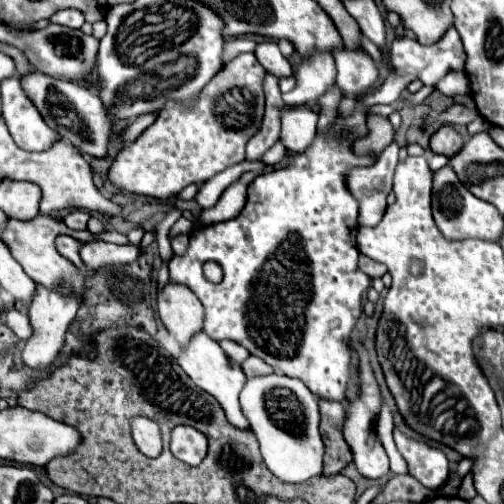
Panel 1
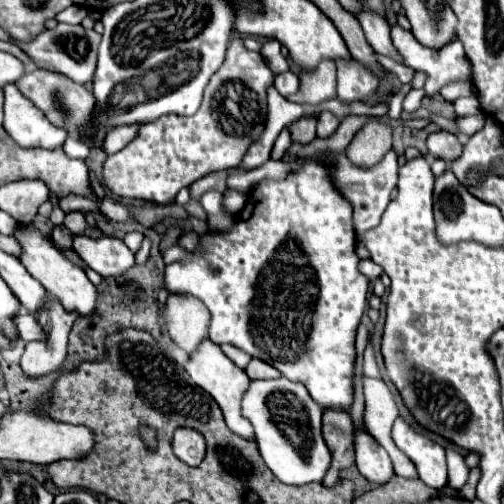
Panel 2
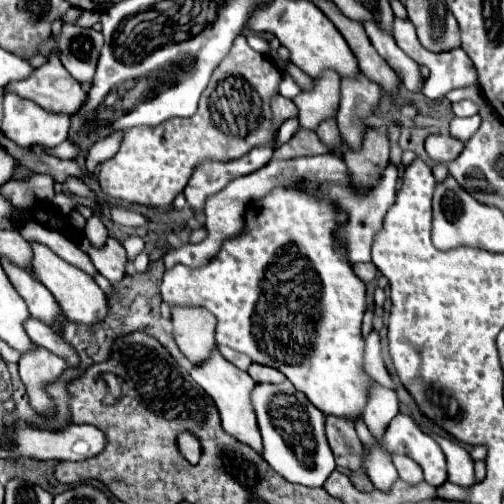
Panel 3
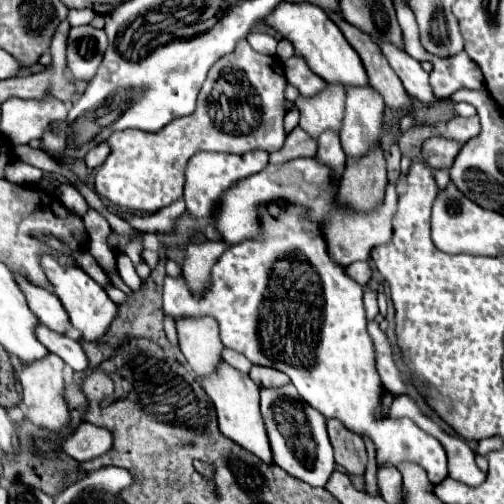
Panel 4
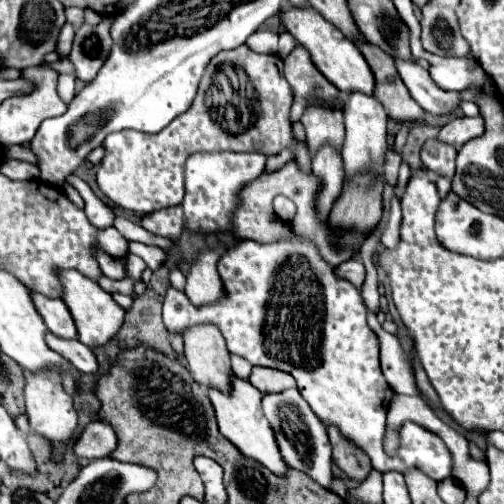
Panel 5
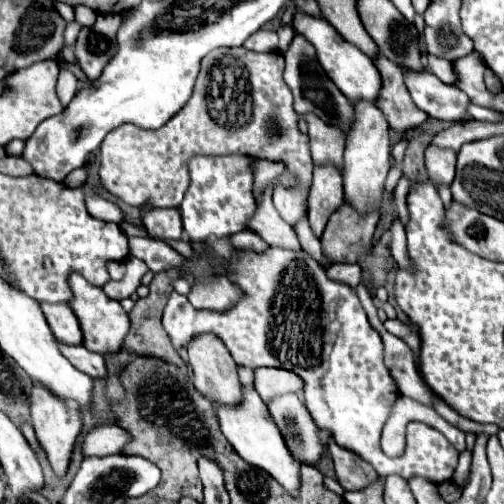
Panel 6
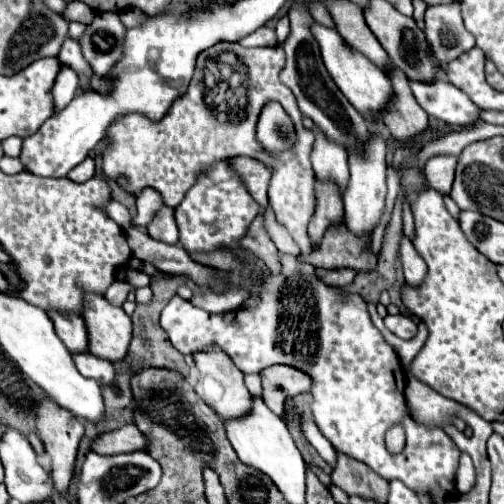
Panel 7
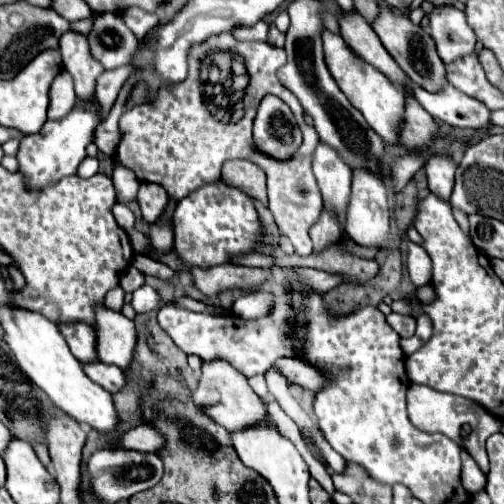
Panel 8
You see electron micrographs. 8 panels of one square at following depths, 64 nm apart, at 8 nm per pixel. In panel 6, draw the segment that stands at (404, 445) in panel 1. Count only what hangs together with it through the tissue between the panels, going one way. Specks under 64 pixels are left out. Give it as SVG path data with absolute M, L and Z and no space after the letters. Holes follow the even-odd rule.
M270 248L264 254L254 252L240 252L238 256L230 258L228 264L228 278L244 290L244 298L224 312L212 312L212 310L196 310L186 296L172 292L168 298L168 304L164 308L164 330L168 332L172 346L176 350L188 348L194 336L202 336L212 332L214 336L220 336L228 352L232 354L234 362L238 366L246 366L250 370L256 370L260 366L276 366L296 372L304 380L304 400L306 408L312 414L316 426L336 440L336 444L342 444L342 448L348 448L350 452L356 452L362 460L370 462L378 476L386 478L390 474L398 474L404 480L412 480L416 476L426 478L430 482L448 482L458 466L458 450L446 440L446 436L432 426L424 422L410 422L406 428L406 452L400 458L388 458L380 450L380 434L386 424L386 420L392 414L392 404L396 402L398 384L392 380L386 364L384 364L384 346L380 340L380 334L368 324L366 312L356 296L356 292L348 284L340 284L334 280L328 280L324 274L324 268L304 250L292 252L282 248Z

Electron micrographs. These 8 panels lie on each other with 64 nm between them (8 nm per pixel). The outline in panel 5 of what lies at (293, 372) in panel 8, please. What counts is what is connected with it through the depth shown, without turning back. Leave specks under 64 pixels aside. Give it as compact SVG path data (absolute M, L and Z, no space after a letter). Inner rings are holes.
M252 368L250 384L256 386L262 394L296 388L296 382L292 380L292 376L288 376L288 372L280 372L274 368Z

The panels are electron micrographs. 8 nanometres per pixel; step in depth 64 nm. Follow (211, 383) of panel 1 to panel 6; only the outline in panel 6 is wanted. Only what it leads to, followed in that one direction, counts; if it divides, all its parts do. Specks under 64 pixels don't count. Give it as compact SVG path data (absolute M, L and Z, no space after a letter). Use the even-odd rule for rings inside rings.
M244 388L244 398L234 408L224 408L222 404L216 404L218 420L222 434L232 444L232 448L240 454L242 460L248 464L254 464L262 470L266 470L290 496L298 496L300 492L300 460L292 456L292 450L284 442L284 434L280 428L276 428L276 422L272 416L268 416L268 406L262 402L258 392L254 388Z

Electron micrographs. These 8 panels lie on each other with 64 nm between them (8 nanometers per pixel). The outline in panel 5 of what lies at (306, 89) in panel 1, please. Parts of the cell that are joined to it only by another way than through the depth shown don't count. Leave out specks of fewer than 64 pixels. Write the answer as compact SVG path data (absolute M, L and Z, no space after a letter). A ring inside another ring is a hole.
M308 106L300 120L306 128L306 142L312 154L316 154L324 144L332 144L338 152L342 150L344 116L340 110L328 106Z

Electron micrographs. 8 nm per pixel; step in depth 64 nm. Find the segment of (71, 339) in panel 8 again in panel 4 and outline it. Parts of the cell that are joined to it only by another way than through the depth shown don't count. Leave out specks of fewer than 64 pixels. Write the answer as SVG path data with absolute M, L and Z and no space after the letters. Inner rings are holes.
M14 274L14 276L16 276L26 300L28 300L28 306L38 316L40 324L44 324L46 328L50 328L58 334L66 334L72 324L70 324L70 318L68 318L64 306L60 304L60 298L56 294L46 292L44 288L38 288L38 286L30 284L20 274Z

